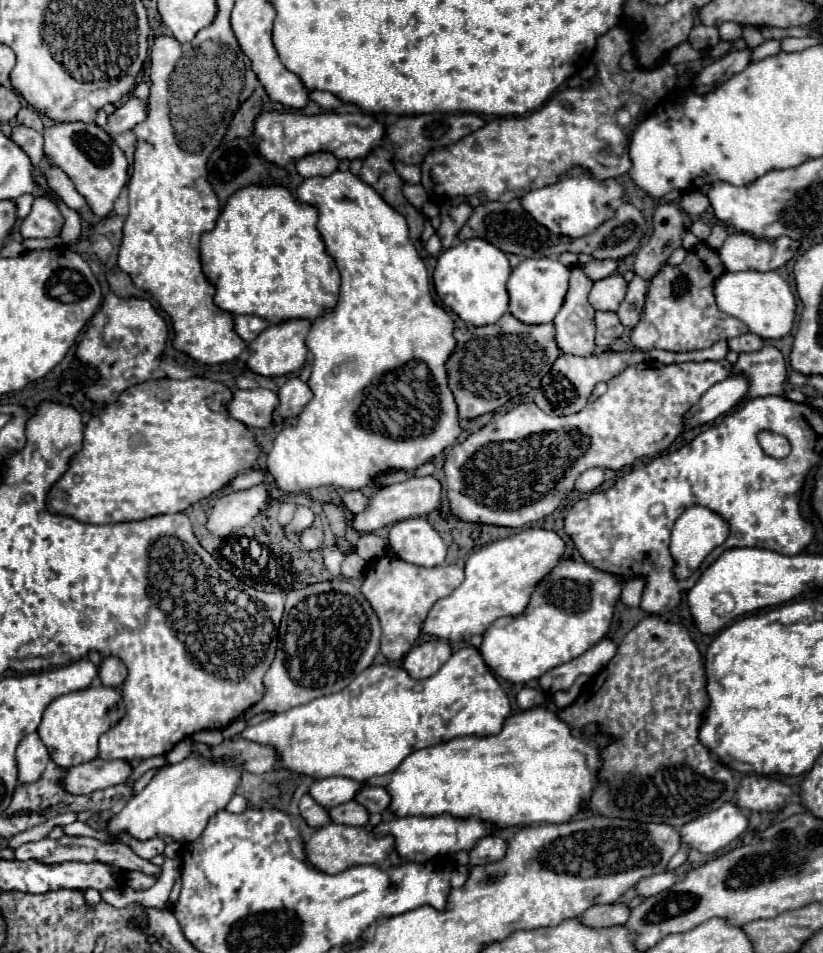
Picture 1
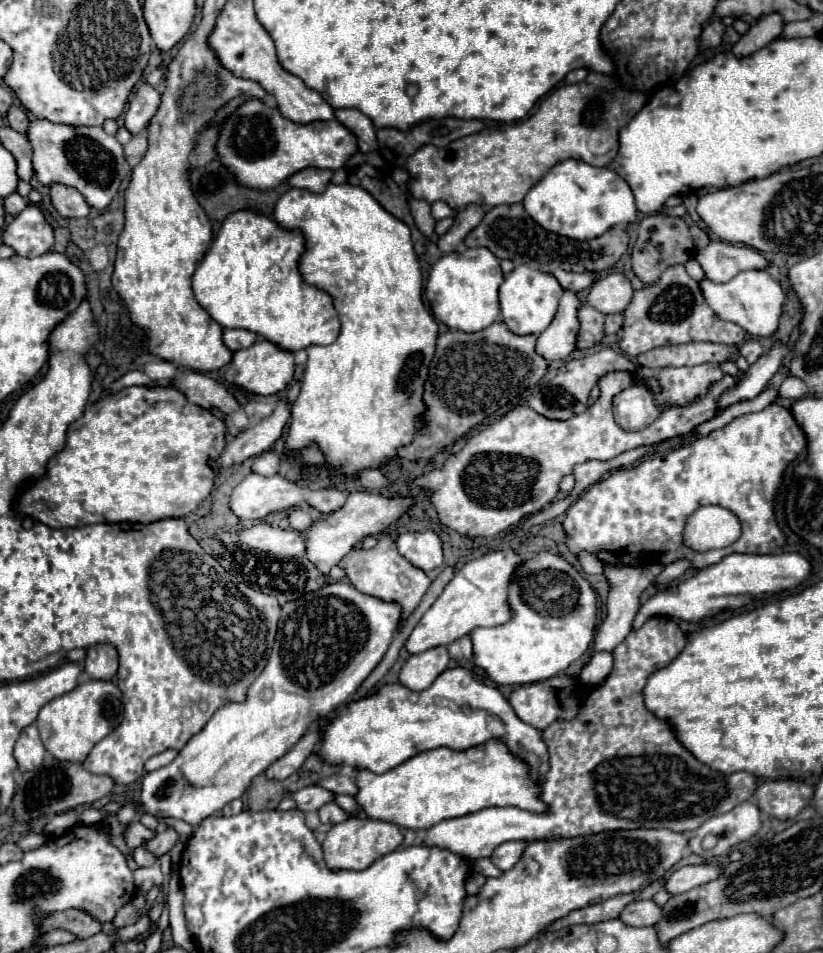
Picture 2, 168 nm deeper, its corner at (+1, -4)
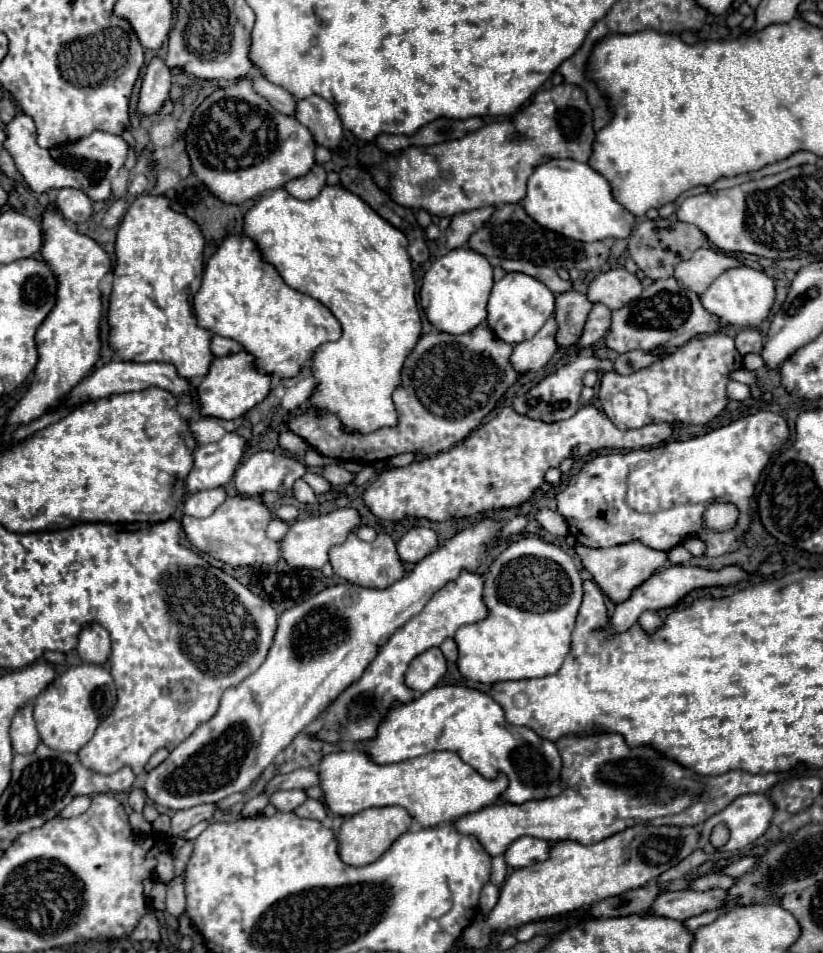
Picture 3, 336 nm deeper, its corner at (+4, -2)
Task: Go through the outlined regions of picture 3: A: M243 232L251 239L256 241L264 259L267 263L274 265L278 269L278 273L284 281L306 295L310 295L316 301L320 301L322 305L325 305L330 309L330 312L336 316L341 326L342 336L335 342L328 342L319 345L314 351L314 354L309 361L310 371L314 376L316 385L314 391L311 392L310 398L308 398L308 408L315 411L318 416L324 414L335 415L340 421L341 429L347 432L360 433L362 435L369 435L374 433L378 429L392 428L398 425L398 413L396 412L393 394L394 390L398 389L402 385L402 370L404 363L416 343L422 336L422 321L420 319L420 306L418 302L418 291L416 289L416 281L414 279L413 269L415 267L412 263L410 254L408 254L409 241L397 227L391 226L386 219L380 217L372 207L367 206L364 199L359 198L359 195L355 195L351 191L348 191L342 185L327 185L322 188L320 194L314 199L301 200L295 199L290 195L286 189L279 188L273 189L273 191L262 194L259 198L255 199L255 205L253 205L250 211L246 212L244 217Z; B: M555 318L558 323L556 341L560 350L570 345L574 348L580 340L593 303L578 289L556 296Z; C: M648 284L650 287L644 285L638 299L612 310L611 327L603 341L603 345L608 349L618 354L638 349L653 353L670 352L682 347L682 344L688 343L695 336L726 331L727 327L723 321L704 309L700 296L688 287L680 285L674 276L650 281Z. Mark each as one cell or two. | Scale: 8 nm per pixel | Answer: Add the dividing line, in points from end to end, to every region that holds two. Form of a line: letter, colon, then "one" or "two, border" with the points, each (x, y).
A: one
B: one
C: one

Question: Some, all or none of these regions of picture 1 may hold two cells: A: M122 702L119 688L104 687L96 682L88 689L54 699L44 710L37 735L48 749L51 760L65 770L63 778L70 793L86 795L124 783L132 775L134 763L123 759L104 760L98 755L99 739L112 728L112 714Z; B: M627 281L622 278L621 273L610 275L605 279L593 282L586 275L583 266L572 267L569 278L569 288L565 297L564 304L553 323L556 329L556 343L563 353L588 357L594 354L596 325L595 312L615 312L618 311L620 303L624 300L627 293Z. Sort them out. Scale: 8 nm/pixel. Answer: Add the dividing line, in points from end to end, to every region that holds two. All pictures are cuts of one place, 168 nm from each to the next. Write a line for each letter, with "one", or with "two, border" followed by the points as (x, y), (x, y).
A: two, border (99, 756), (82, 762), (65, 770)
B: two, border (594, 282), (589, 290), (587, 299), (595, 311)

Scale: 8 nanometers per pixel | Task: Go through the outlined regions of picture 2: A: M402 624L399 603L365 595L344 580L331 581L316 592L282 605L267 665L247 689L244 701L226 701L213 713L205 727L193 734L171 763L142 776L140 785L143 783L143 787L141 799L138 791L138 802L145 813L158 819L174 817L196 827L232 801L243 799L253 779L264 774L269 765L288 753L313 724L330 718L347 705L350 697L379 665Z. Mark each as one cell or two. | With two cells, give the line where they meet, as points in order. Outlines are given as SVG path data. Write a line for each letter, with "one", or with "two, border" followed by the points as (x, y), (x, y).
A: one

